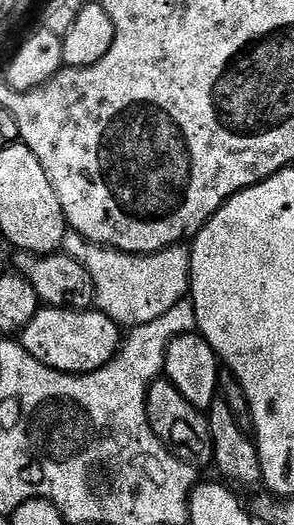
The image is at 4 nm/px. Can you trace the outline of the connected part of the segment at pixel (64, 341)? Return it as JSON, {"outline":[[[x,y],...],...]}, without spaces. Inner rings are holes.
{"outline":[[[45,306],[38,310],[37,315],[25,325],[25,329],[19,334],[21,345],[28,354],[35,356],[35,360],[39,360],[45,366],[50,366],[52,370],[61,371],[62,374],[74,375],[87,374],[106,365],[120,349],[122,339],[122,327],[118,326],[115,320],[102,314],[100,310],[96,308],[66,310],[64,306]]]}

